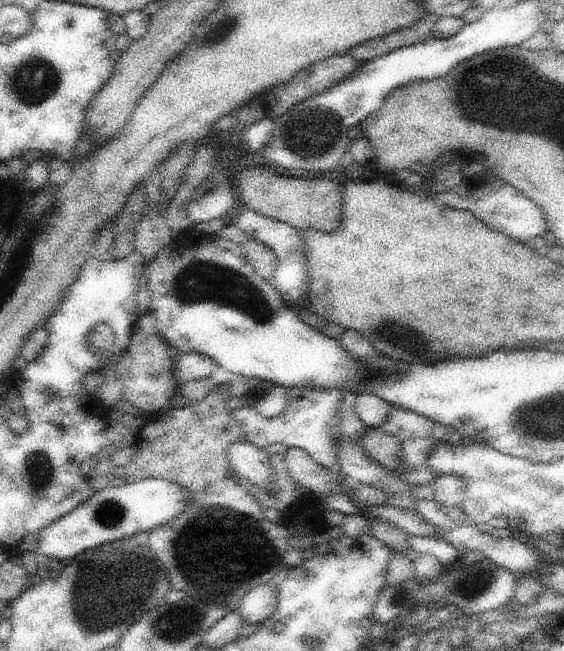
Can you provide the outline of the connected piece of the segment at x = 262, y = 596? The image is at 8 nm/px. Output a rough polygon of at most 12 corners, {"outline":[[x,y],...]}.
{"outline":[[279,587],[250,590],[240,605],[246,624],[262,624],[277,609]]}

